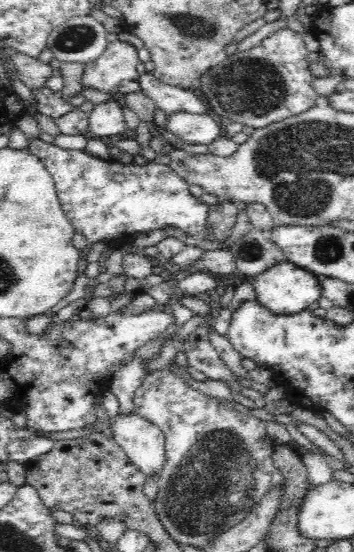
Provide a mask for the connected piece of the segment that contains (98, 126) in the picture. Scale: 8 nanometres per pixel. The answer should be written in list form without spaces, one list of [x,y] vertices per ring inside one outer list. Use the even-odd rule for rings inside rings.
[[[120,97],[95,104],[89,113],[89,129],[94,138],[111,137],[123,133],[127,126],[123,119],[124,105]]]

